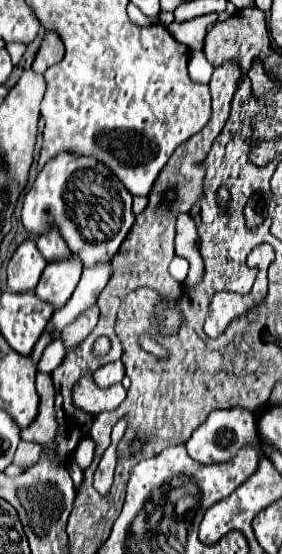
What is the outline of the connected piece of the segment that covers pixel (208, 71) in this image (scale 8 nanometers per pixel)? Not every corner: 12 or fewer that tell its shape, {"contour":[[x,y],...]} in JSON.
{"contour":[[191,52],[189,76],[195,82],[209,82],[213,66],[203,52]]}

